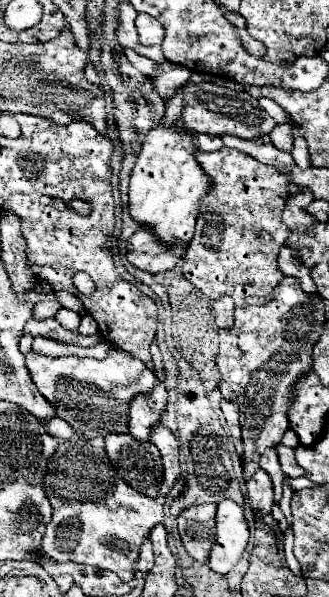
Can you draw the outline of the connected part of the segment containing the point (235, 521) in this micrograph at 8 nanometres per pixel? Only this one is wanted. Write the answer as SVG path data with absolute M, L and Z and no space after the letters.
M232 499L222 501L216 513L216 545L208 559L210 569L226 575L244 553L248 537L250 533L244 517L244 507Z

